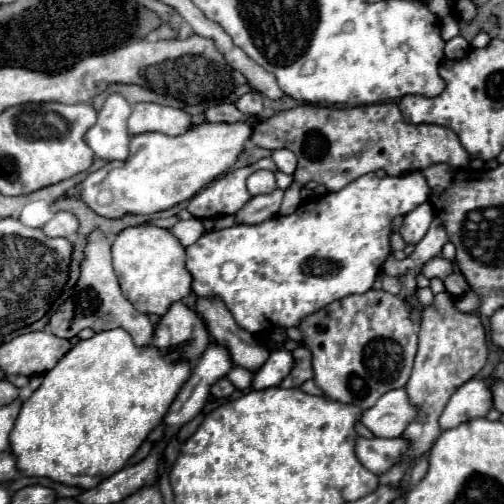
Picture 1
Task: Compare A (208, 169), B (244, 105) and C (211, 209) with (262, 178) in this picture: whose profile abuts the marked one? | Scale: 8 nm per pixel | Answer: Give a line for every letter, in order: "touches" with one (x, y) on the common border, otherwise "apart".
A: apart
B: apart
C: touches (252, 173)

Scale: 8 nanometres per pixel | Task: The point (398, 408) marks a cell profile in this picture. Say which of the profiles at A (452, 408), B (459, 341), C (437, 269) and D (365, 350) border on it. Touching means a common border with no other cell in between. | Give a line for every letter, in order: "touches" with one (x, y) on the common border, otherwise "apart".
A: apart
B: touches (411, 406)
C: apart
D: touches (382, 395)

